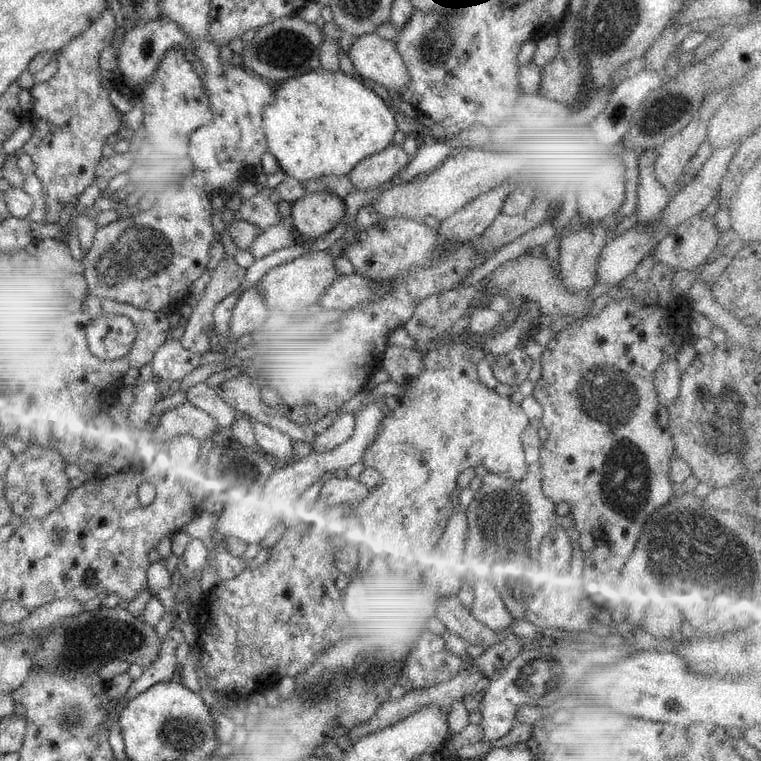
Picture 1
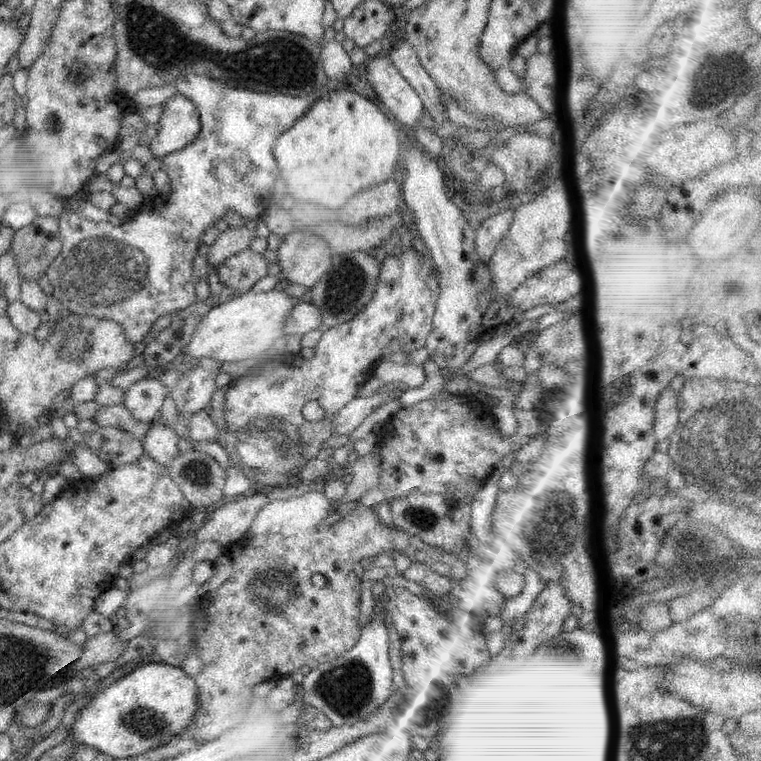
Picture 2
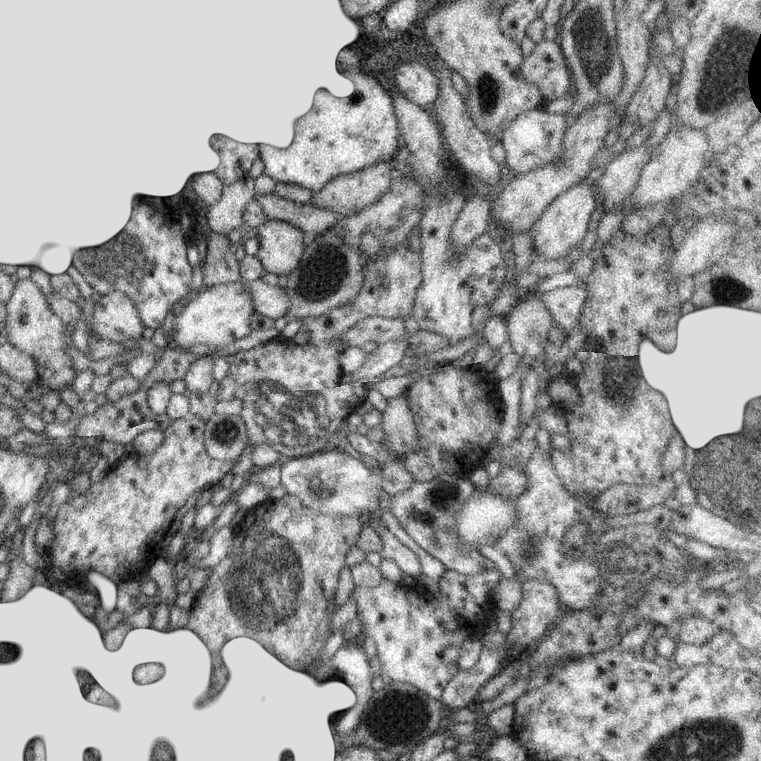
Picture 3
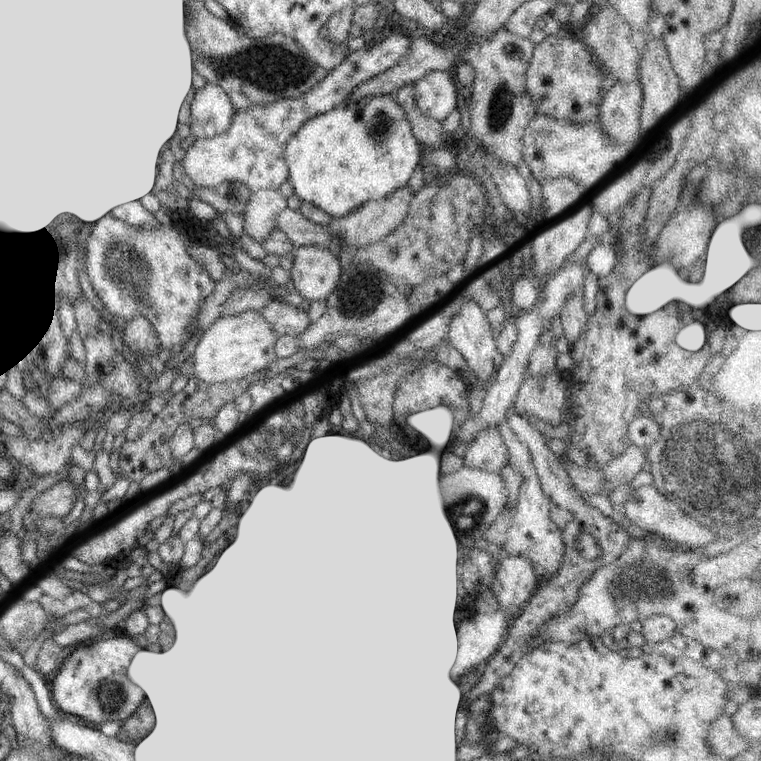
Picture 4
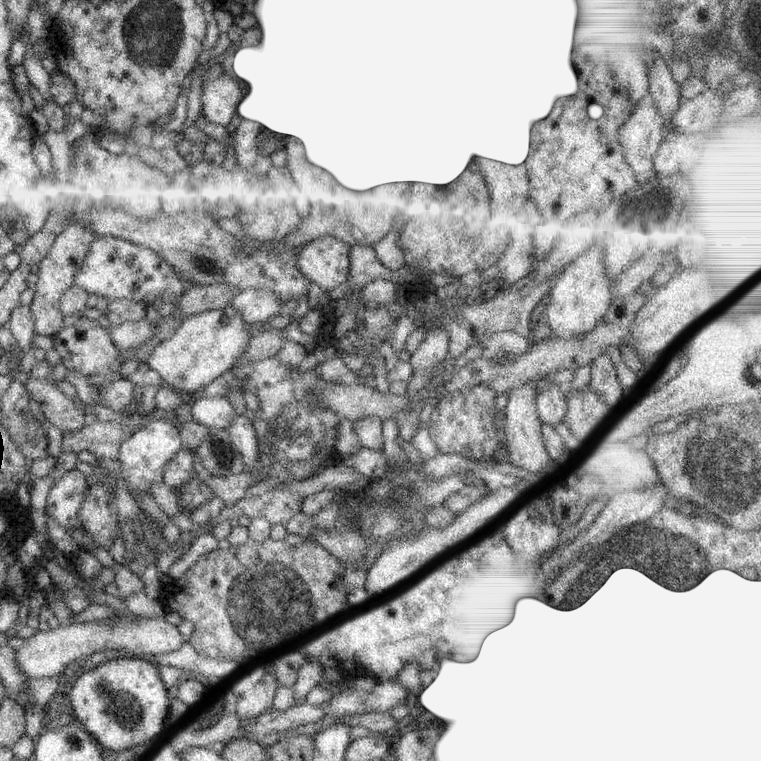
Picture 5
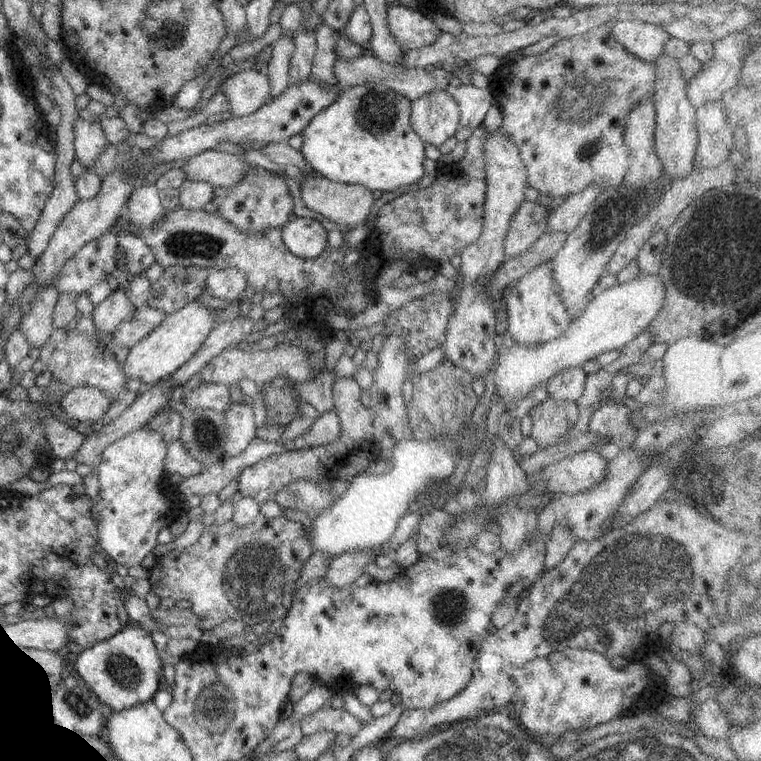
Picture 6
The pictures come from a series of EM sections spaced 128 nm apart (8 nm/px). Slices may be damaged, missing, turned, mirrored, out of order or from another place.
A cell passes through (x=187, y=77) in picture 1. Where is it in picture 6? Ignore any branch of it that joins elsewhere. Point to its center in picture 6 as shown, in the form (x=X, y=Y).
(x=248, y=90)

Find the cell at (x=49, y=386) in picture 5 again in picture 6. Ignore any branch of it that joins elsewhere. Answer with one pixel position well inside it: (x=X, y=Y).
(x=64, y=442)

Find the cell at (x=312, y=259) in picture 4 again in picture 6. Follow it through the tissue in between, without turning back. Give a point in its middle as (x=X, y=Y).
(x=305, y=237)

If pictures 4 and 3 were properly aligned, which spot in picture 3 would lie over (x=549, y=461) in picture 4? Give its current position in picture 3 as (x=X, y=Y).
(x=577, y=472)

